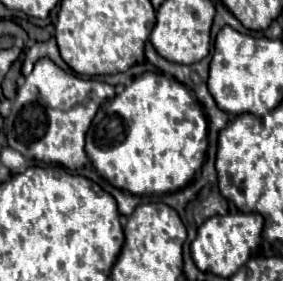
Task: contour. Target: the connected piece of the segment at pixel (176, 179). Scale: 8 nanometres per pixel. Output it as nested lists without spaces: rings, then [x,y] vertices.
[[[144,73],[136,77],[120,95],[100,105],[88,133],[86,133],[86,153],[94,167],[112,181],[114,187],[128,191],[132,195],[148,193],[172,193],[190,183],[200,171],[208,147],[208,121],[200,101],[172,75],[164,73]]]

